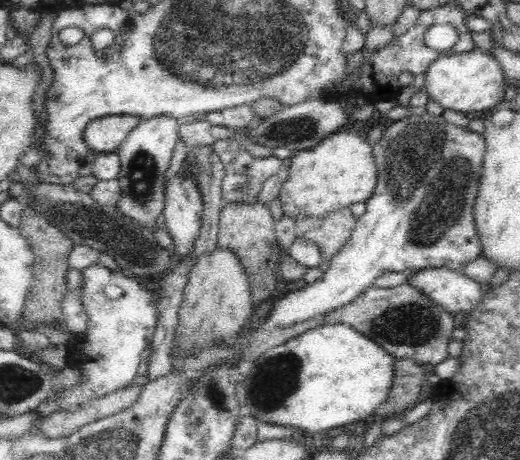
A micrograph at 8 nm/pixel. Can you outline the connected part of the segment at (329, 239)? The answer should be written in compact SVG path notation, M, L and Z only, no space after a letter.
M348 207L332 211L323 219L299 214L295 220L297 236L317 243L323 259L327 260L344 247L357 222Z

